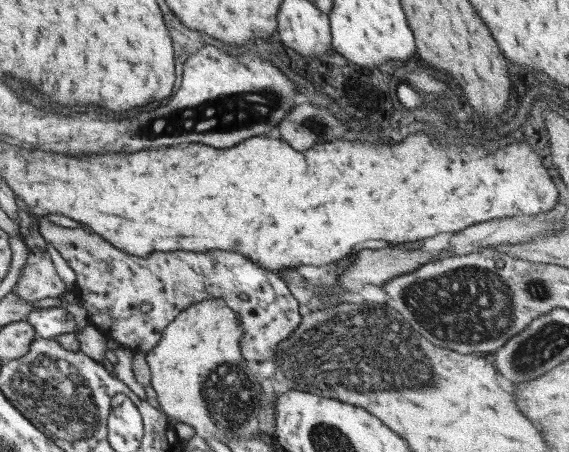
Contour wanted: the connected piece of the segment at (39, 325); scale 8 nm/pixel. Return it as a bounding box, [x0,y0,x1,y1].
[27,308,77,339]

